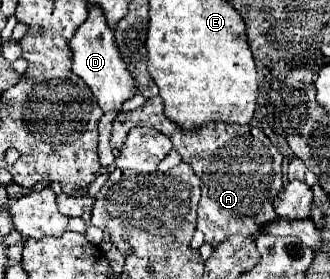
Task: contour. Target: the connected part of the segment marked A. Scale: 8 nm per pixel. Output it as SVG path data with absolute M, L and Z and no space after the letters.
M154 97L148 99L140 109L120 113L114 119L110 137L112 147L120 150L129 130L137 125L154 127L170 137L174 151L178 151L182 161L190 163L194 173L200 177L202 199L198 205L196 229L204 233L206 243L212 247L218 247L230 235L244 235L256 241L262 235L262 229L266 229L270 221L278 219L274 199L278 193L282 193L282 155L258 127L210 123L200 129L186 131L168 121L162 99Z

